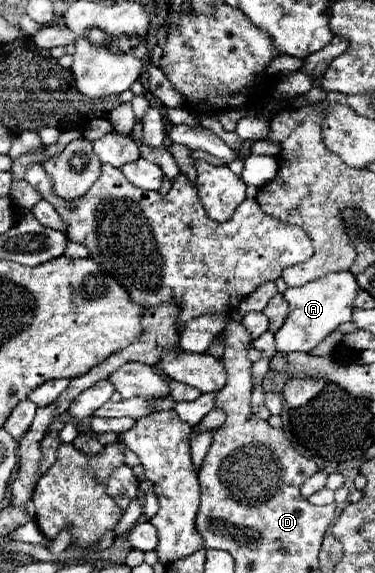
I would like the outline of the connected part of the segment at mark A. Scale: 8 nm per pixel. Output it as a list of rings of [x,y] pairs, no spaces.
[[[349,271],[329,273],[317,281],[301,285],[301,287],[287,287],[283,297],[289,303],[289,317],[285,319],[285,325],[275,333],[277,351],[309,353],[311,349],[315,349],[339,325],[351,321],[351,313],[353,313],[351,305],[353,305],[357,293],[359,293],[359,285]]]

